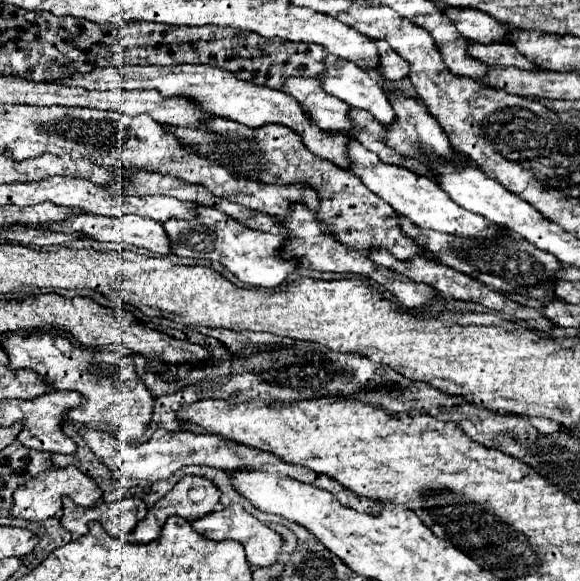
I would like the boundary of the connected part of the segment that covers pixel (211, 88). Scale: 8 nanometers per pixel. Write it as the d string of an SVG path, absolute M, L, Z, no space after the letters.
M182 64L182 66L116 66L116 68L96 68L88 74L72 74L68 78L60 80L62 86L80 86L86 90L158 90L164 98L182 96L192 100L202 112L212 116L222 116L236 120L244 126L264 126L264 124L282 124L294 130L302 144L334 162L340 168L346 166L346 142L350 140L348 134L328 134L324 130L318 130L310 120L304 118L302 108L290 98L288 94L282 94L282 90L272 90L268 86L258 86L254 82L242 82L234 78L234 74L226 74L226 70L218 70L214 66L194 66L194 64Z

